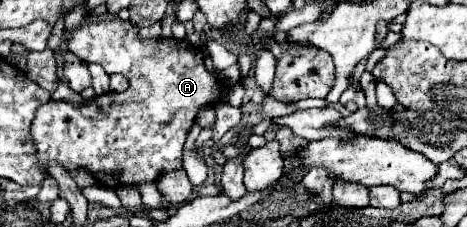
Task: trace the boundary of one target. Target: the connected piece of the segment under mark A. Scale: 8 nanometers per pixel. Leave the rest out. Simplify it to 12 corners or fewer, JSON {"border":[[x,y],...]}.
{"border":[[83,21],[69,51],[129,77],[49,101],[39,163],[105,187],[181,169],[201,107],[227,95],[185,39]]}

